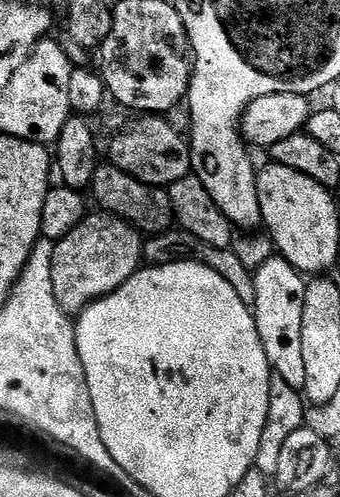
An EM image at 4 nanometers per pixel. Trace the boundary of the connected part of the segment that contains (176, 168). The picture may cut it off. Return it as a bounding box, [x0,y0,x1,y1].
[107,116,192,188]

